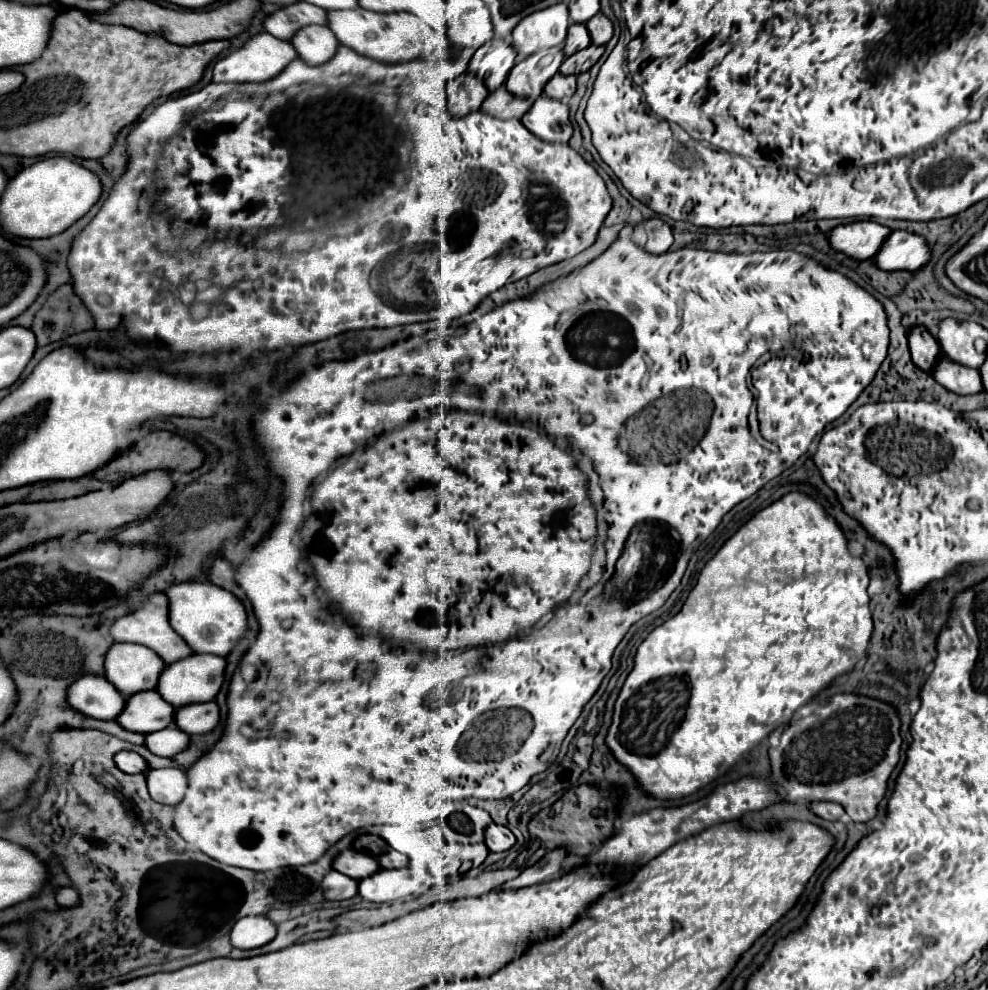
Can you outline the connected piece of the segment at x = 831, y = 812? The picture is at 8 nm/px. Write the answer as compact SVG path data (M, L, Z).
M811 802L809 804L809 810L813 812L813 814L817 814L819 818L823 818L823 820L839 820L839 818L843 818L843 806L841 804L835 804L835 802Z

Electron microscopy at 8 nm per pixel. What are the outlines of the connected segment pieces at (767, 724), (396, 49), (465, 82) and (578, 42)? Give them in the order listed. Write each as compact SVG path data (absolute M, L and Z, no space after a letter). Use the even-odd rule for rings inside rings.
M791 492L791 494L783 496L781 500L773 502L771 506L767 506L765 510L757 512L703 566L703 570L699 572L699 578L697 578L697 586L687 596L683 608L673 618L669 618L661 626L657 626L641 642L641 646L635 654L635 666L629 672L629 676L619 692L613 724L611 724L607 740L605 740L613 758L617 762L625 764L625 768L633 774L633 778L637 780L637 784L641 786L641 790L647 796L653 796L659 800L679 800L679 798L691 796L691 794L699 792L701 788L705 788L707 784L715 782L717 778L725 776L735 764L743 762L755 746L759 746L765 738L769 738L771 732L775 732L777 728L789 726L789 722L793 720L793 714L803 704L807 704L821 690L829 688L839 676L849 674L849 670L855 670L855 666L867 658L867 648L869 648L869 640L873 634L867 586L869 586L867 566L863 564L861 558L853 558L849 554L843 532L815 500L811 500L809 496L805 496L801 492Z
M357 8L357 10L329 12L327 18L329 18L329 28L333 30L333 34L343 46L355 50L357 54L373 58L377 62L385 62L385 64L409 62L437 48L437 38L433 28L409 12L377 14L377 12L367 12L363 8Z
M471 74L457 76L455 80L447 82L447 108L449 114L455 118L463 118L481 108L483 100L487 98L489 90L479 82L479 78Z
M573 24L569 34L567 34L567 42L565 42L563 54L565 54L565 58L569 58L569 56L585 50L589 44L591 44L591 38L589 38L587 28L583 24Z

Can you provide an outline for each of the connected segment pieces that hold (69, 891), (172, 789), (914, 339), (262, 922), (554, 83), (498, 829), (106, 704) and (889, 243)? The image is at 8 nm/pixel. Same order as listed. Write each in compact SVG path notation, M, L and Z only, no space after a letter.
M59 888L57 890L57 902L61 908L71 908L71 906L79 906L81 898L79 898L79 892L73 888Z
M161 768L147 772L149 794L161 804L179 804L187 792L187 776L179 768Z
M913 328L909 332L909 348L913 364L931 374L941 358L939 342L925 328Z
M245 916L235 922L229 936L235 948L249 950L271 942L277 936L277 924L267 916Z
M555 74L555 78L551 78L551 82L547 82L545 86L545 94L555 100L567 100L575 94L575 80L577 76Z
M491 822L485 830L485 844L491 852L505 852L515 844L515 836L507 826L499 826Z
M93 674L75 682L67 692L67 700L75 710L99 720L117 720L125 708L125 698L115 690L115 686L111 686L105 676L95 678Z
M895 230L881 244L875 254L875 262L881 270L909 270L915 272L925 266L931 258L931 252L925 240L917 234Z

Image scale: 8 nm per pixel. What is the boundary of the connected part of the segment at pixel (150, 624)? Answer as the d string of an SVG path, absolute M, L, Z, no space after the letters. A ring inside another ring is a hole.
M153 594L149 598L149 602L135 610L133 614L129 616L123 616L119 618L113 628L111 628L111 634L115 638L115 642L133 642L133 644L143 644L143 646L149 646L151 650L155 650L167 664L171 662L179 662L187 656L193 654L193 650L189 648L189 644L171 628L169 624L169 600L165 594Z

